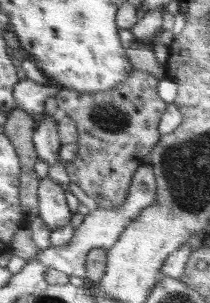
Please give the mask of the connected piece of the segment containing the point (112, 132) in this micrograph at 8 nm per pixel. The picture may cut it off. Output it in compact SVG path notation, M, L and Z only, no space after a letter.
M132 67L130 77L127 78L125 82L120 83L115 89L99 91L94 94L83 94L83 92L63 89L60 90L54 98L58 103L58 109L61 111L61 115L70 117L76 123L76 130L78 131L78 140L76 141L76 144L78 145L77 155L71 159L71 162L64 166L70 181L75 183L75 185L79 185L91 199L95 199L98 207L101 209L113 209L114 207L121 205L126 201L134 174L137 173L139 167L141 167L141 159L152 150L151 147L153 147L153 145L157 146L160 142L159 137L161 137L161 135L157 133L157 123L159 123L159 119L161 119L161 115L163 115L163 111L165 111L167 105L165 105L165 103L159 99L159 95L157 95L157 79L155 79L152 74L149 74L149 72L143 72L142 70L137 70Z

